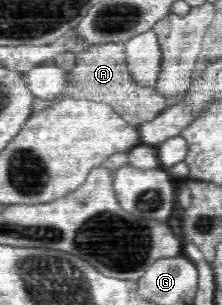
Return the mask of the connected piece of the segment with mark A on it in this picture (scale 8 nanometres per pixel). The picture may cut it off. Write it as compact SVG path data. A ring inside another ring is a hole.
M123 43L91 45L76 53L75 57L75 68L70 72L73 73L73 82L77 84L77 87L71 90L69 95L63 94L61 99L70 96L74 99L108 103L129 125L136 128L141 123L153 120L168 107L167 100L157 91L156 87L139 85L130 75Z

